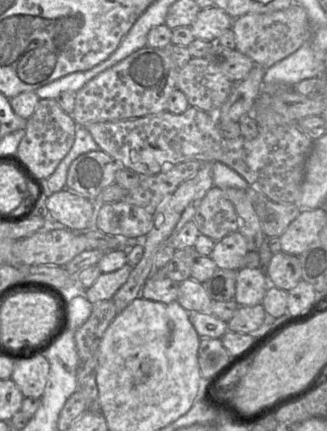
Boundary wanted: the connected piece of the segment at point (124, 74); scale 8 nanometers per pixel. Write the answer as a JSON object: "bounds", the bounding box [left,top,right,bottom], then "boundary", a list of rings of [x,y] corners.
{"bounds":[70,46,178,127],"boundary":[[[145,46],[100,73],[78,90],[70,116],[78,126],[86,127],[91,123],[127,120],[165,112],[169,96],[176,90],[178,70],[167,50]]]}

